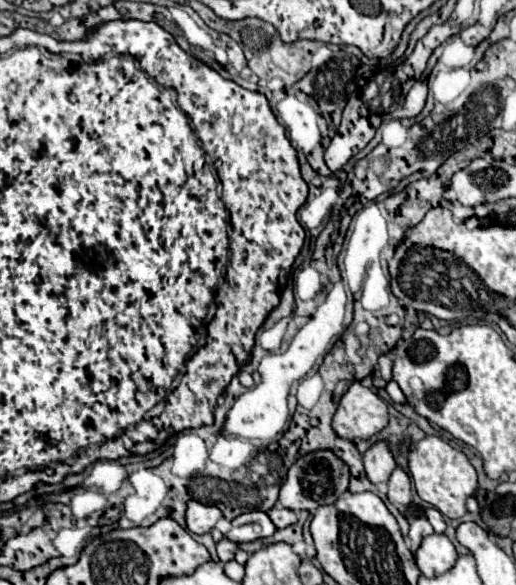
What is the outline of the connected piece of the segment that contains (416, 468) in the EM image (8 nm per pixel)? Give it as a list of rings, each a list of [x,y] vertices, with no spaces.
[[[426,435],[422,441],[418,441],[416,449],[404,445],[404,451],[408,457],[408,473],[414,479],[418,495],[426,503],[440,509],[444,517],[462,517],[466,513],[466,499],[476,491],[476,471],[466,459],[466,455],[432,435]]]

